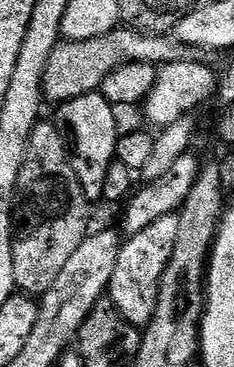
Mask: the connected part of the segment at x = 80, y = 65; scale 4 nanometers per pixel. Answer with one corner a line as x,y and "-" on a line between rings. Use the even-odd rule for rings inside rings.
132,27
111,30
106,32
106,36
94,36
94,40
74,40
73,42
61,40
54,48
54,52
50,52
50,60
46,60
44,96
49,103
59,104
74,100
78,96
97,93
102,80
106,80
106,76
110,76
110,72
114,72
114,68
122,68
122,64
150,63
155,66
176,62
210,64
213,56
213,51
197,46
182,45
169,35
146,34
144,31
133,30

